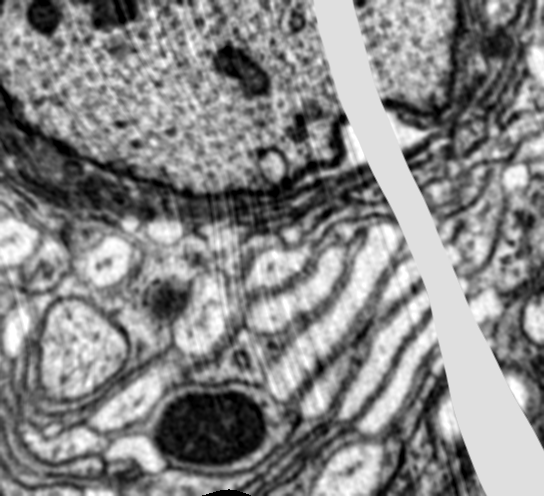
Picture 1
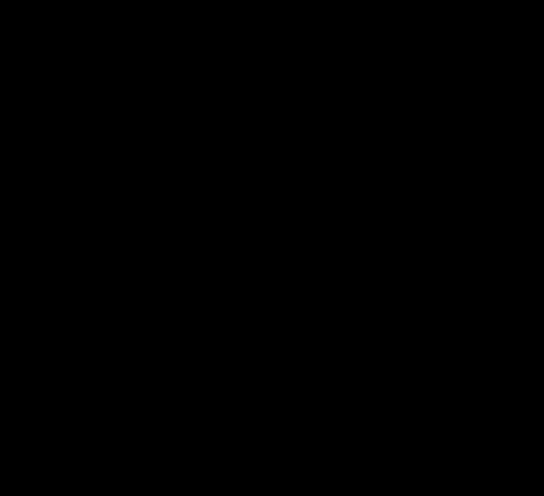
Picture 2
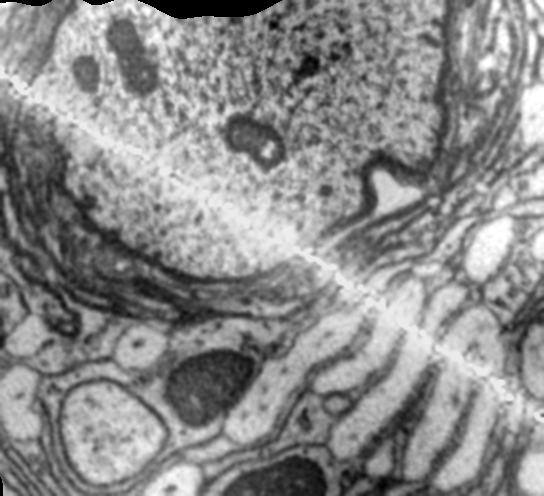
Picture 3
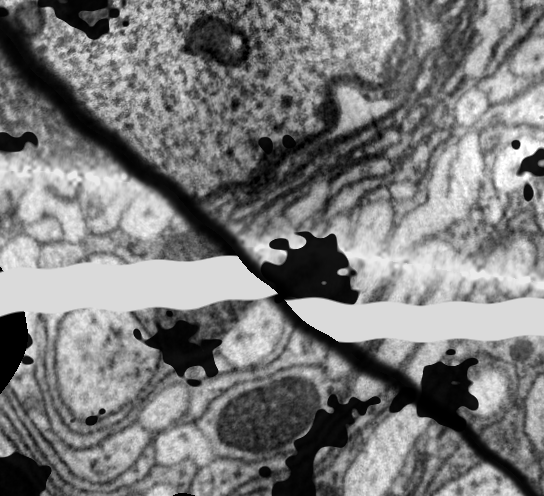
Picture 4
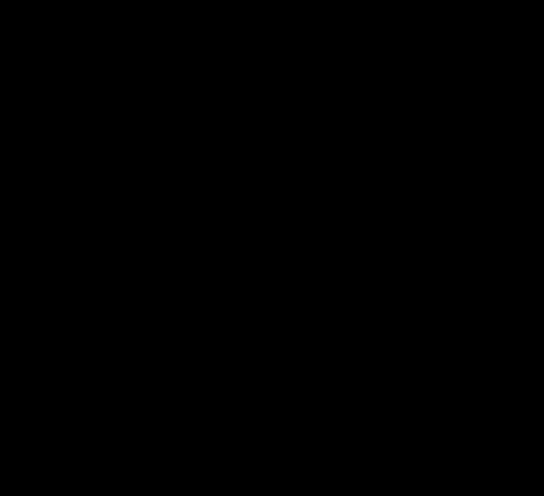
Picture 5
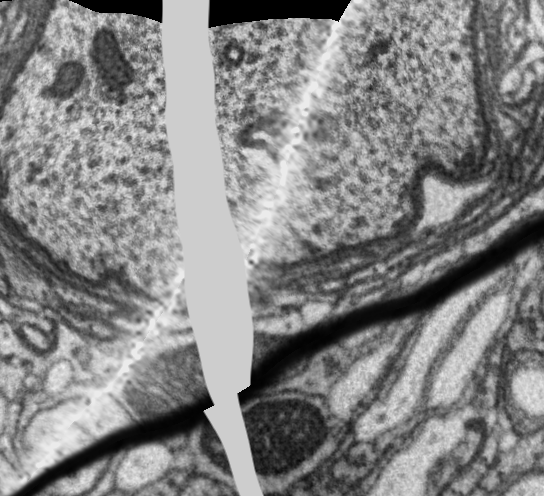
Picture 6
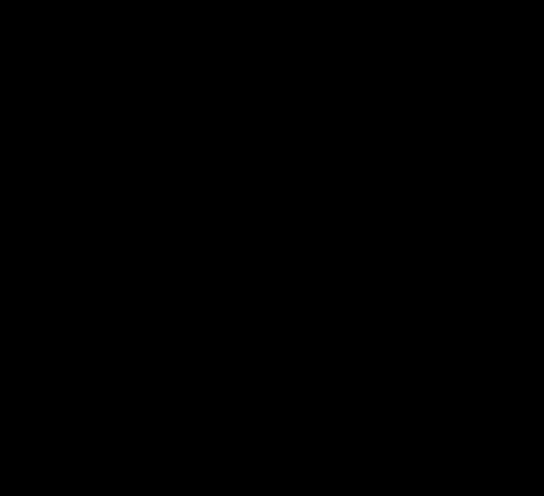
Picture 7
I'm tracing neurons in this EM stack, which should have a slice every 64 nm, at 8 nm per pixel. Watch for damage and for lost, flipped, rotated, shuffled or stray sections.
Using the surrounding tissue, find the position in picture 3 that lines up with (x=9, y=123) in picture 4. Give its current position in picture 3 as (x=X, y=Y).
(x=24, y=243)

